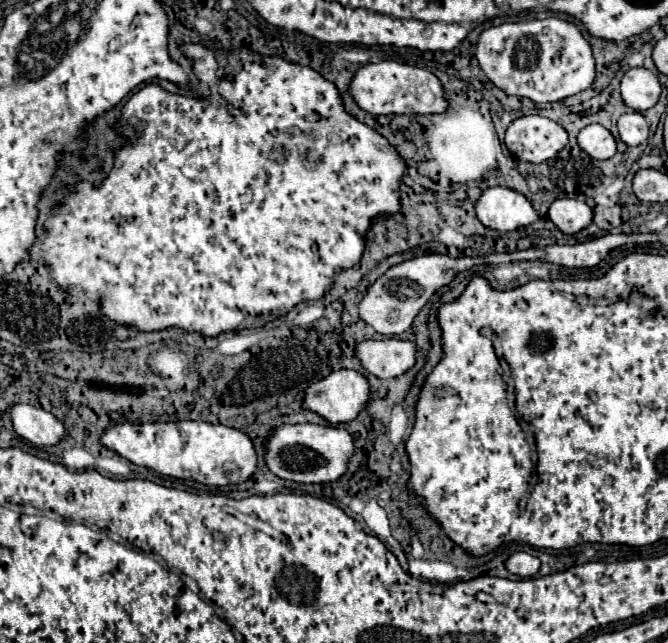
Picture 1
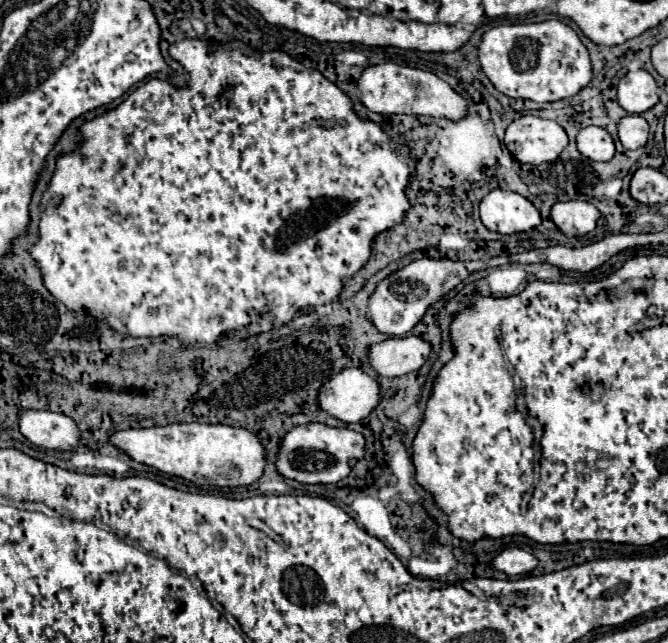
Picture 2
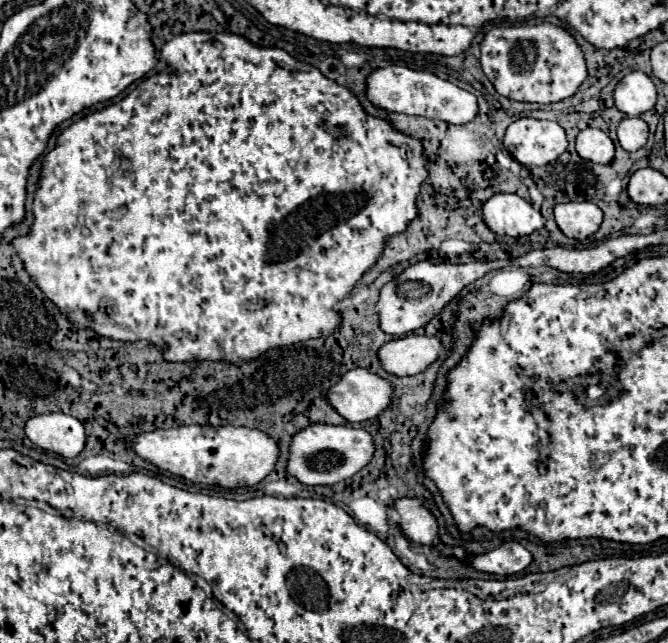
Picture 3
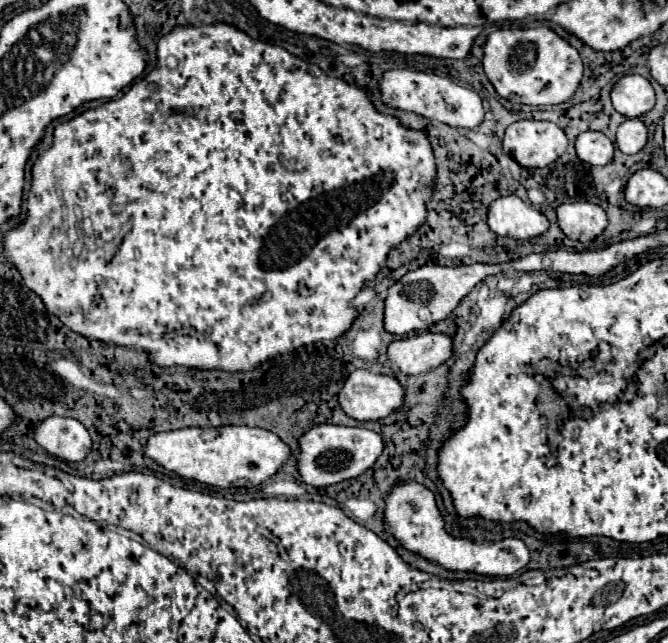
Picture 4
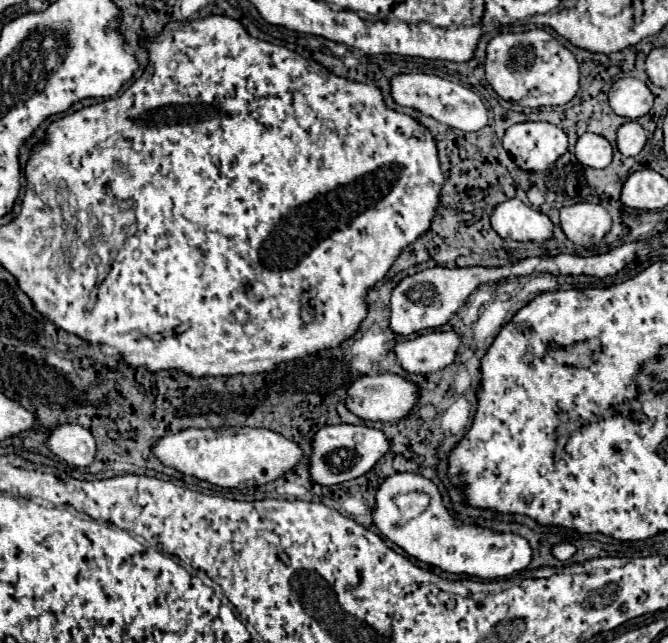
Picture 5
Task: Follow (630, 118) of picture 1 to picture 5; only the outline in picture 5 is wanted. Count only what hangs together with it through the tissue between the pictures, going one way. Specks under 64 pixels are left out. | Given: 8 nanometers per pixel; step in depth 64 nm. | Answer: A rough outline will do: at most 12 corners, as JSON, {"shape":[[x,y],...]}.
{"shape":[[630,120],[618,128],[616,146],[636,156],[646,144],[646,130]]}

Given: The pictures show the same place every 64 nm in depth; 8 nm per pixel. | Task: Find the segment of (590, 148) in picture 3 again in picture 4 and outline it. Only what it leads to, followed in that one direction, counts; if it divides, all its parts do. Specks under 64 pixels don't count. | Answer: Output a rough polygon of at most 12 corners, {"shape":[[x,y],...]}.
{"shape":[[588,130],[576,138],[576,154],[586,164],[612,162],[614,144]]}

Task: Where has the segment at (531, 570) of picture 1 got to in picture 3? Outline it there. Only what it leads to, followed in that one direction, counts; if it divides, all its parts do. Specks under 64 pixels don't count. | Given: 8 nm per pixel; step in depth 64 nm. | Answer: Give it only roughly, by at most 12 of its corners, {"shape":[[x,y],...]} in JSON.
{"shape":[[518,542],[468,560],[476,570],[512,576],[532,564]]}

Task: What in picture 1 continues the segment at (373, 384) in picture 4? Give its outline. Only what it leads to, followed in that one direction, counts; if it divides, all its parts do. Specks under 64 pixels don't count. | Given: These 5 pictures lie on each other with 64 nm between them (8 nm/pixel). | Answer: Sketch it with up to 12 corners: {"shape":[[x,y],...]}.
{"shape":[[356,370],[330,372],[304,390],[302,408],[330,424],[350,422],[368,402]]}

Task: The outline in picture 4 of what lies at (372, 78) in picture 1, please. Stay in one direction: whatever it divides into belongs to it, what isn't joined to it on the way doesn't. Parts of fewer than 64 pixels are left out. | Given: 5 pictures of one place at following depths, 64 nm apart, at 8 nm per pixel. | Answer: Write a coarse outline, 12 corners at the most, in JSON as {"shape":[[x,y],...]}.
{"shape":[[414,70],[378,80],[386,106],[448,126],[482,122],[480,96]]}

